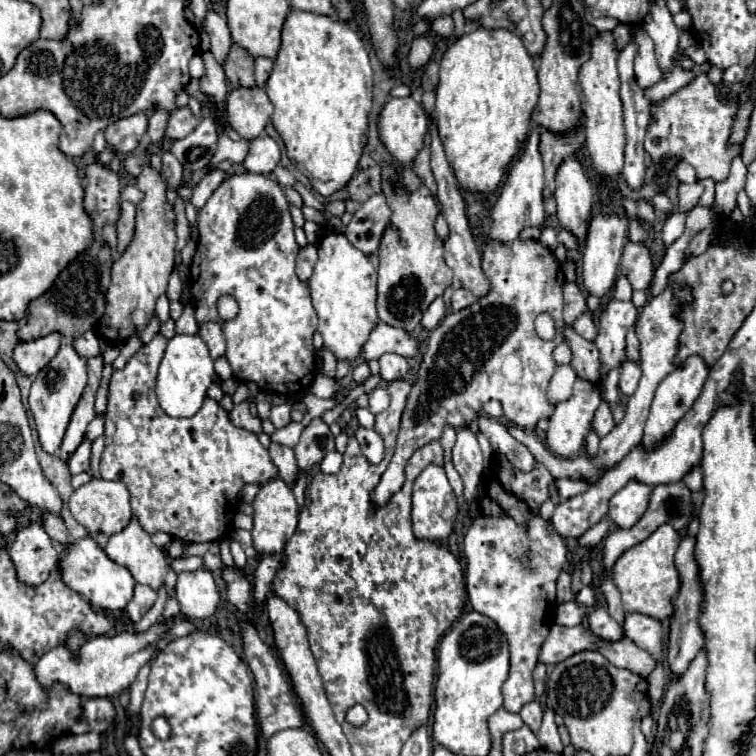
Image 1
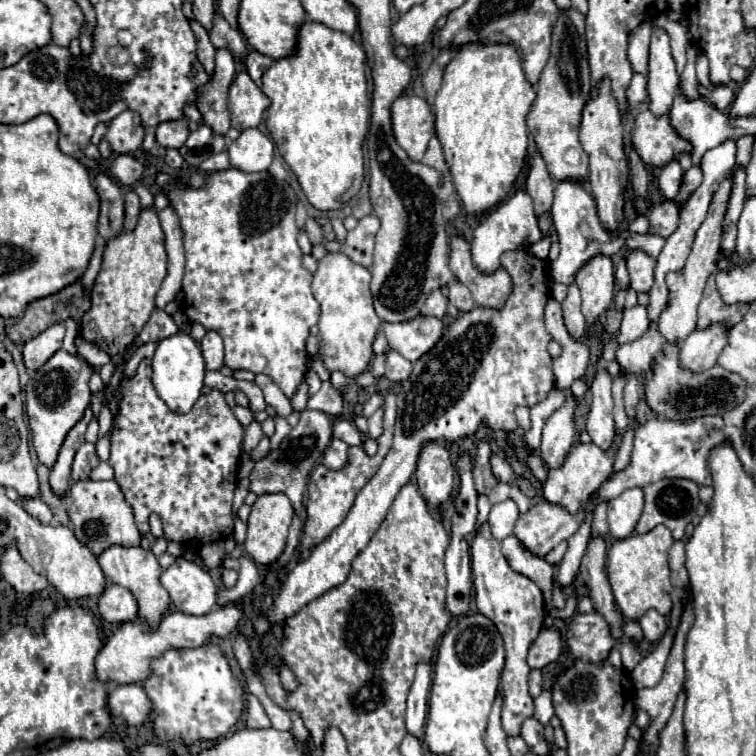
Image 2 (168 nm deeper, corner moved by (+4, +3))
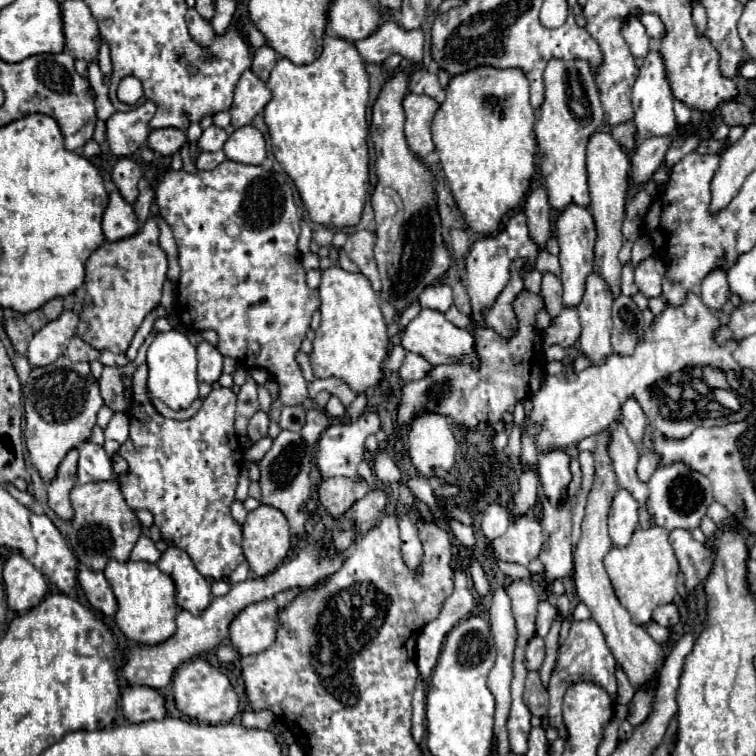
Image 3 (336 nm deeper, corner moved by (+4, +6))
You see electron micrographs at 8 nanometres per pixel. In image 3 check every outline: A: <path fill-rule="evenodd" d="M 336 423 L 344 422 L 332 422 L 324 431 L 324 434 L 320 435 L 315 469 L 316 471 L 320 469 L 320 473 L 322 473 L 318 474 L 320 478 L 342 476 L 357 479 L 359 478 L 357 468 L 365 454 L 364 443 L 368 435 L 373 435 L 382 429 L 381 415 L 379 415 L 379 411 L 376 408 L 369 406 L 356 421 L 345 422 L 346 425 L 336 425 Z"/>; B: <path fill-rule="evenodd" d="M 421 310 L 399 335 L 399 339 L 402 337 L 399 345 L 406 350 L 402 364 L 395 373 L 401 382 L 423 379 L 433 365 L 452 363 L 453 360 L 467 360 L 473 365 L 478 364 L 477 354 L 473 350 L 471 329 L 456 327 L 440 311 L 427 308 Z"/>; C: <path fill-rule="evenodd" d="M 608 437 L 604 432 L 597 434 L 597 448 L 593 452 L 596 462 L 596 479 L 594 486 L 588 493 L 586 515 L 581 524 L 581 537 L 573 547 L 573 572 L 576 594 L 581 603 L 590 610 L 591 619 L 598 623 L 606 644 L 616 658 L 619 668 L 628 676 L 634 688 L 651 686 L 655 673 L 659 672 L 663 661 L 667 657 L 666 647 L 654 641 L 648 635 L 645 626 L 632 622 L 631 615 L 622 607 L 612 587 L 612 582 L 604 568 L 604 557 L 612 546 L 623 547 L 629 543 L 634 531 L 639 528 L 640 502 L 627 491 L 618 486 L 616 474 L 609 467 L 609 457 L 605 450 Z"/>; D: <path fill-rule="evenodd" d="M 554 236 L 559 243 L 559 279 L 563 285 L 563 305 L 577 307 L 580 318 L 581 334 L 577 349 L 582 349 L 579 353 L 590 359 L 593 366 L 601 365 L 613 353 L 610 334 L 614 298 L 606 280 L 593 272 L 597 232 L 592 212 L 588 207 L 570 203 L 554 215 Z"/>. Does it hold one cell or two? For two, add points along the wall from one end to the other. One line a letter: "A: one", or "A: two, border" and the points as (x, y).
A: one
B: two, border (406, 352), (410, 351), (419, 354), (432, 366)
C: two, border (620, 489), (613, 495), (606, 520), (607, 531), (613, 545)
D: two, border (593, 272), (584, 280), (583, 294), (577, 306)

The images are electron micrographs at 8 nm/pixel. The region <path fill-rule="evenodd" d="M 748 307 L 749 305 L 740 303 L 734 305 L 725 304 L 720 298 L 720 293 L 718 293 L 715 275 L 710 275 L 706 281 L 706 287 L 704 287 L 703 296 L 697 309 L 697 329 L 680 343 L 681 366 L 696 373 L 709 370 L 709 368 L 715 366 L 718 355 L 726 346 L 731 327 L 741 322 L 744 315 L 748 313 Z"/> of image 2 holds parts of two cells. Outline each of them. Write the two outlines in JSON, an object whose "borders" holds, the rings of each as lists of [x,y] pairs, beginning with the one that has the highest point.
{"borders":[[[[710,275],[697,309],[697,329],[704,329],[716,322],[724,322],[728,326],[734,327],[748,313],[748,307],[749,305],[740,303],[725,304],[718,293],[715,275]]],[[[724,322],[695,329],[680,343],[681,366],[696,373],[709,370],[717,363],[718,355],[726,346],[731,326]]]]}

